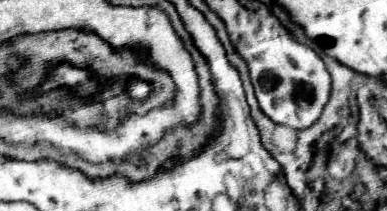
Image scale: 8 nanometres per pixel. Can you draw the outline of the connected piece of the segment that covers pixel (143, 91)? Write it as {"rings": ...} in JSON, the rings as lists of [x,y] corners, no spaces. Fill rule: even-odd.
{"rings":[[[133,79],[133,81],[129,81],[129,85],[127,85],[127,93],[129,93],[133,99],[145,99],[147,93],[149,93],[149,85],[143,83],[143,81]]]}

